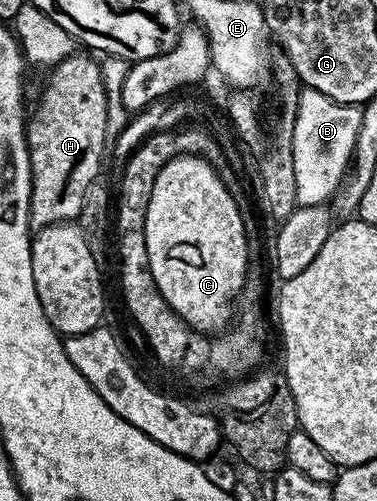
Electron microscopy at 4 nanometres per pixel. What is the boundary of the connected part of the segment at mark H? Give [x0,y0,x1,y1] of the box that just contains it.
[26,54,109,230]

